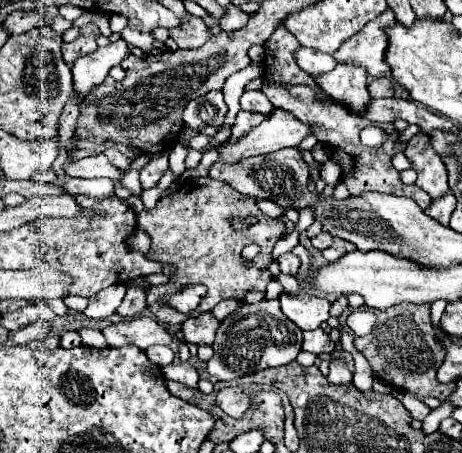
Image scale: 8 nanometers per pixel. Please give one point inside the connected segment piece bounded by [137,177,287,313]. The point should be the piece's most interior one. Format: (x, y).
(192, 229)

